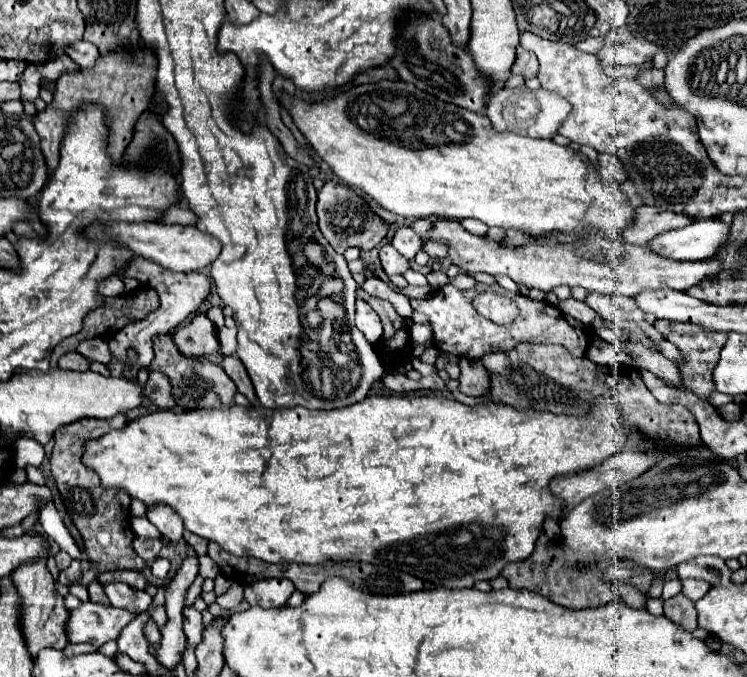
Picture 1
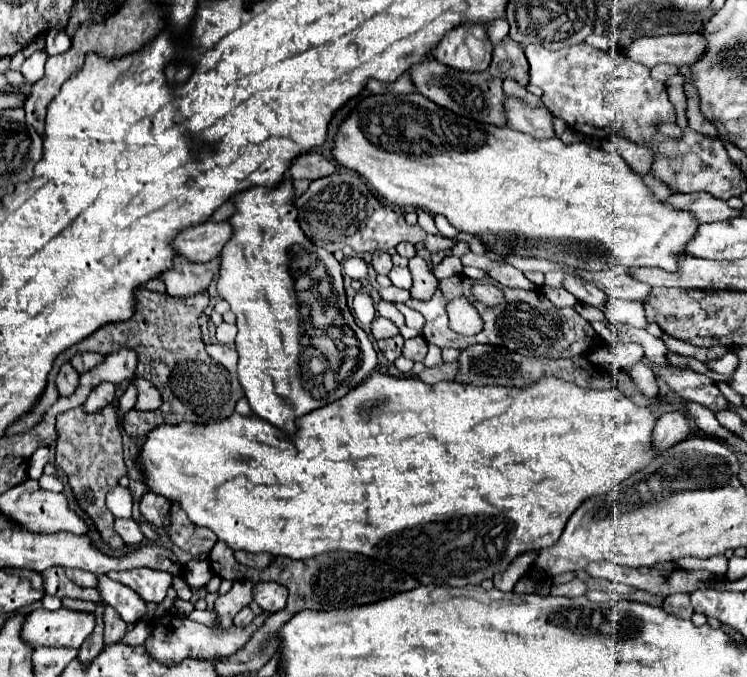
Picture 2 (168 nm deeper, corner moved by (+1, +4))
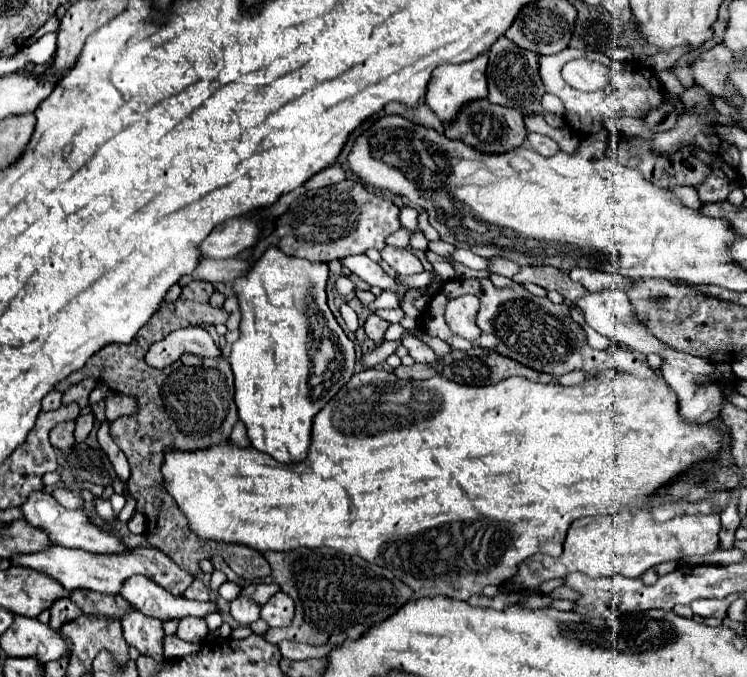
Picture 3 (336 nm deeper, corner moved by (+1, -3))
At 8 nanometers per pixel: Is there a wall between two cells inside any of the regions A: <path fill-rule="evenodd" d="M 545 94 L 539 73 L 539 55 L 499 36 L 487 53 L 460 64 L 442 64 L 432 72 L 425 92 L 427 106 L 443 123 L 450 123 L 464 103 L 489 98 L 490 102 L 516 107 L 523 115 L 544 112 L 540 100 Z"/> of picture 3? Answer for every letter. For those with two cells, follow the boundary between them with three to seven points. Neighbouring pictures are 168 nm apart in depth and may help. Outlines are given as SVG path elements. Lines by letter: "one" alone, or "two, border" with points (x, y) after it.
A: two, border (487, 52), (488, 60), (485, 70), (487, 96)

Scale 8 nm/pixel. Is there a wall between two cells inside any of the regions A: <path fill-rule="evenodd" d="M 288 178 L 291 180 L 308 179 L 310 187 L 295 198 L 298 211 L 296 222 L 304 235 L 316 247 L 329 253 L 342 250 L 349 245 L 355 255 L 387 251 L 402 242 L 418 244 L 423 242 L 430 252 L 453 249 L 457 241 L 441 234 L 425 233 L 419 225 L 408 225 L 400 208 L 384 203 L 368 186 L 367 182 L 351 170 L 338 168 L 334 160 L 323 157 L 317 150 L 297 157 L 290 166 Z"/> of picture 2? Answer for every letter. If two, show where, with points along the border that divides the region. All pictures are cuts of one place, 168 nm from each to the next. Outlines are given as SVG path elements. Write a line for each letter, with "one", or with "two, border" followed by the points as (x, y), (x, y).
A: two, border (339, 168), (331, 174), (315, 178), (311, 181)

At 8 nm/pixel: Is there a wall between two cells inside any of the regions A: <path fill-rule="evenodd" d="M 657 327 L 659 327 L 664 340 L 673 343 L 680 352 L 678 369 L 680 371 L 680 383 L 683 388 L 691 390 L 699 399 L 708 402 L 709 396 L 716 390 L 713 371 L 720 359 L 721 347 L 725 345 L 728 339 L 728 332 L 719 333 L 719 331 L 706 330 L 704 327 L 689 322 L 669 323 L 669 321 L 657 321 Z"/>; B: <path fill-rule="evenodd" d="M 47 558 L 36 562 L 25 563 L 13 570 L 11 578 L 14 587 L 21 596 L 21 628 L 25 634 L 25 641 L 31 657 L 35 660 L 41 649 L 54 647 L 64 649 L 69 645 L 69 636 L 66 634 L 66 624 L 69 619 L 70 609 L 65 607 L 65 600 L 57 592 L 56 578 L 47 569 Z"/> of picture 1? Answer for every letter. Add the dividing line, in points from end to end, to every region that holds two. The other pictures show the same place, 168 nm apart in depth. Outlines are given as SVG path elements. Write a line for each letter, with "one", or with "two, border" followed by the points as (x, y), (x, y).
A: one
B: one

